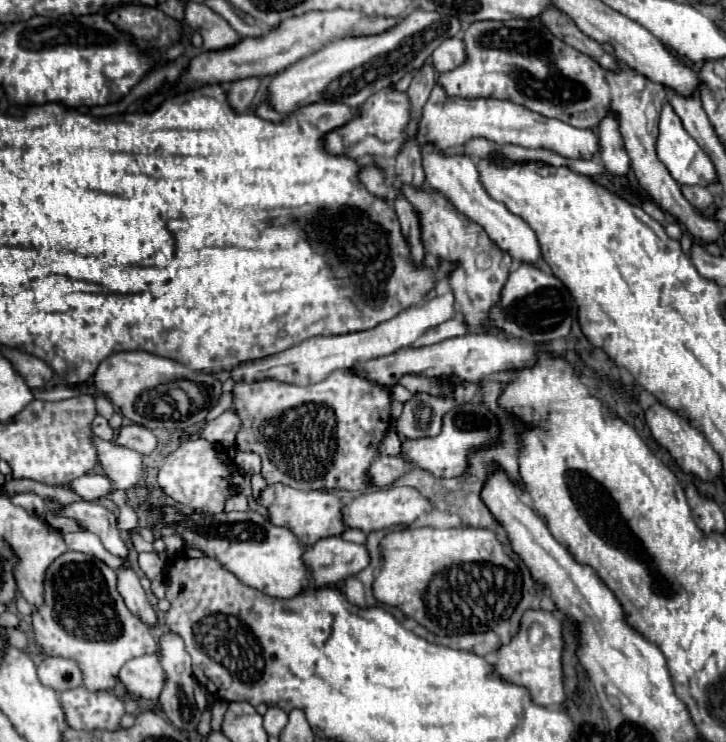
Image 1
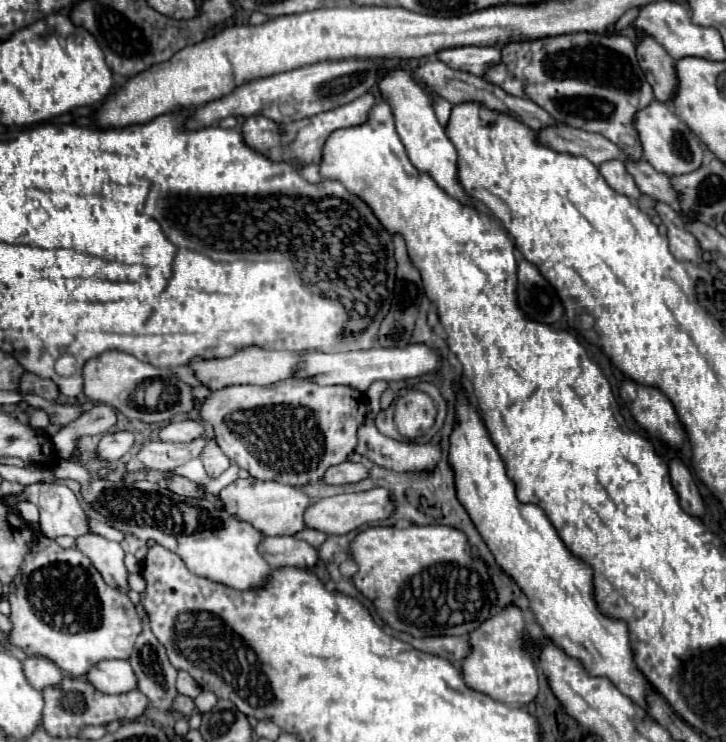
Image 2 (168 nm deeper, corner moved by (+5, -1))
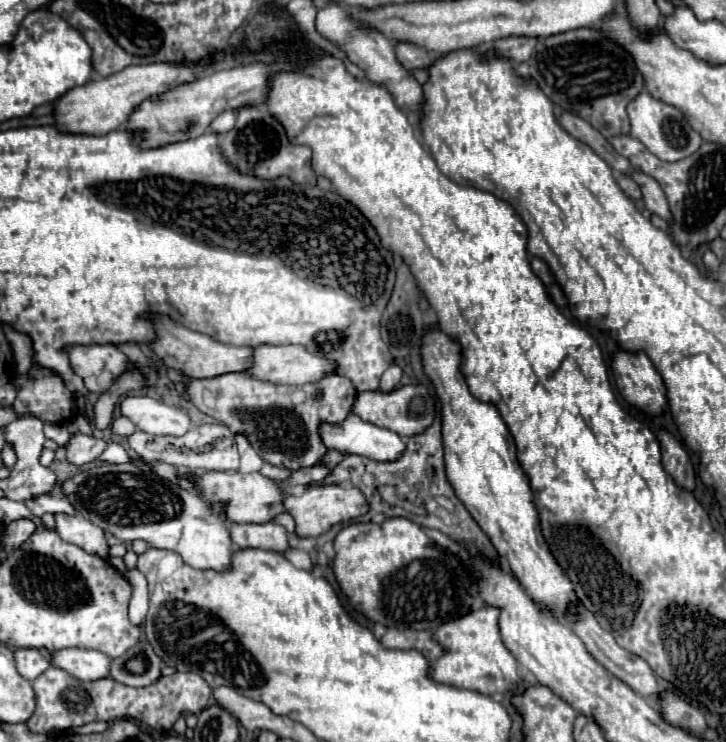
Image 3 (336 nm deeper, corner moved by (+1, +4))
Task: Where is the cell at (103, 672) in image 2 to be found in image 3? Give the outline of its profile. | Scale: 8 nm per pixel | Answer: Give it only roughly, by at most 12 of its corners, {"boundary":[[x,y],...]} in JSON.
{"boundary":[[84,648],[52,652],[56,666],[82,682],[108,678],[112,658]]}

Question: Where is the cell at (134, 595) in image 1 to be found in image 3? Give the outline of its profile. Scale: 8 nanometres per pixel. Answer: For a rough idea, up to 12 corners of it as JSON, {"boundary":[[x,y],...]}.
{"boundary":[[54,514],[62,540],[108,558],[102,528],[80,516]]}

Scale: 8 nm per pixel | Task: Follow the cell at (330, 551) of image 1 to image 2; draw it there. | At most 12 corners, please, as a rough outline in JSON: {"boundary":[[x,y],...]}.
{"boundary":[[266,537],[272,569],[310,569],[318,549],[296,537]]}

